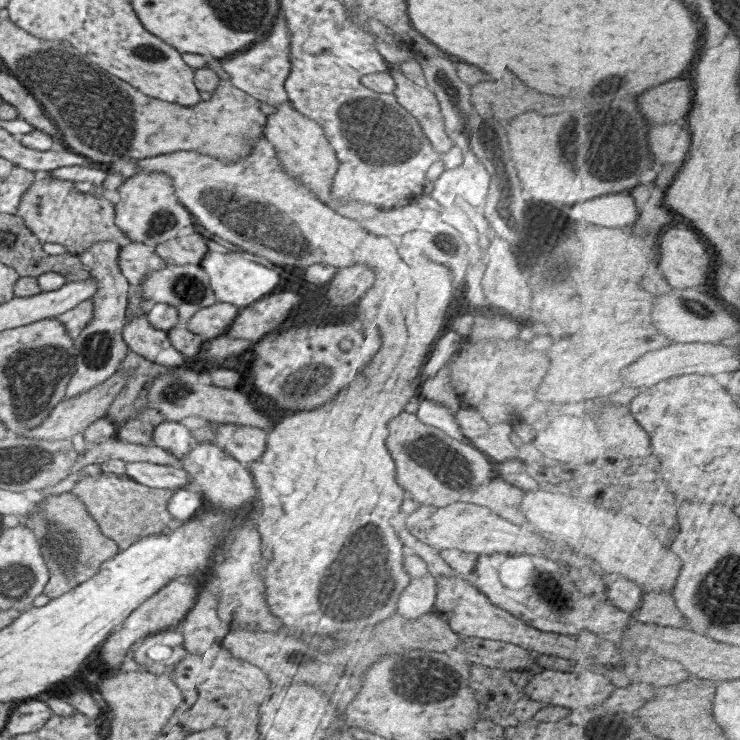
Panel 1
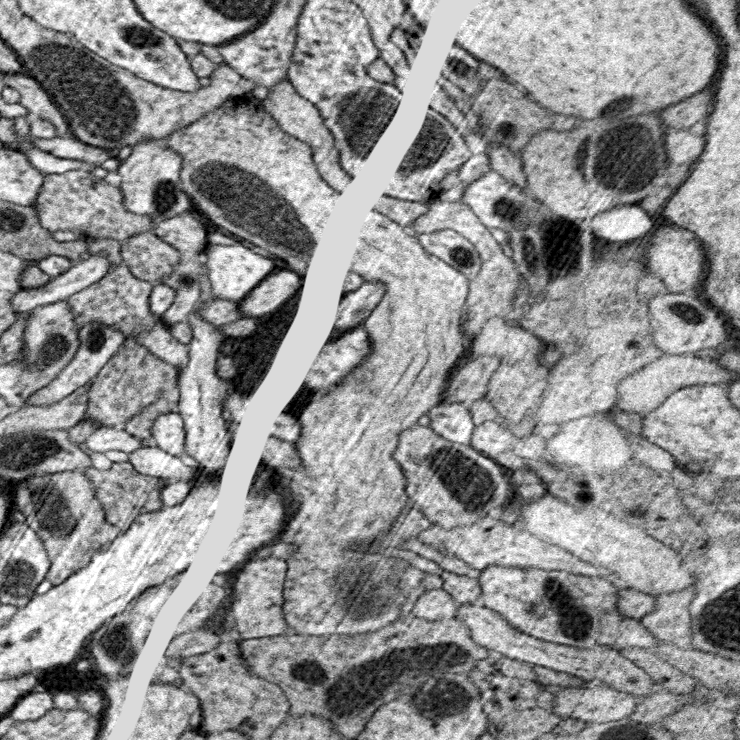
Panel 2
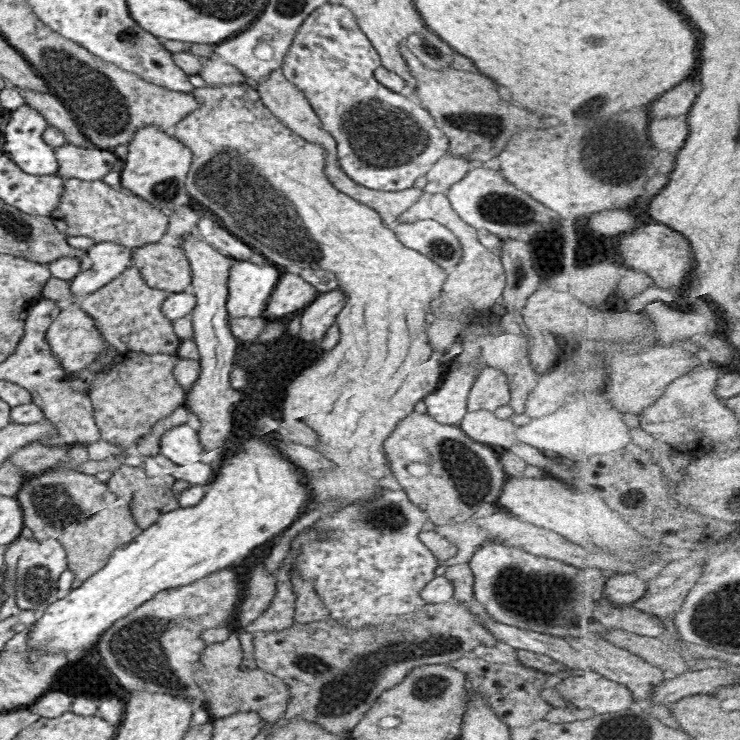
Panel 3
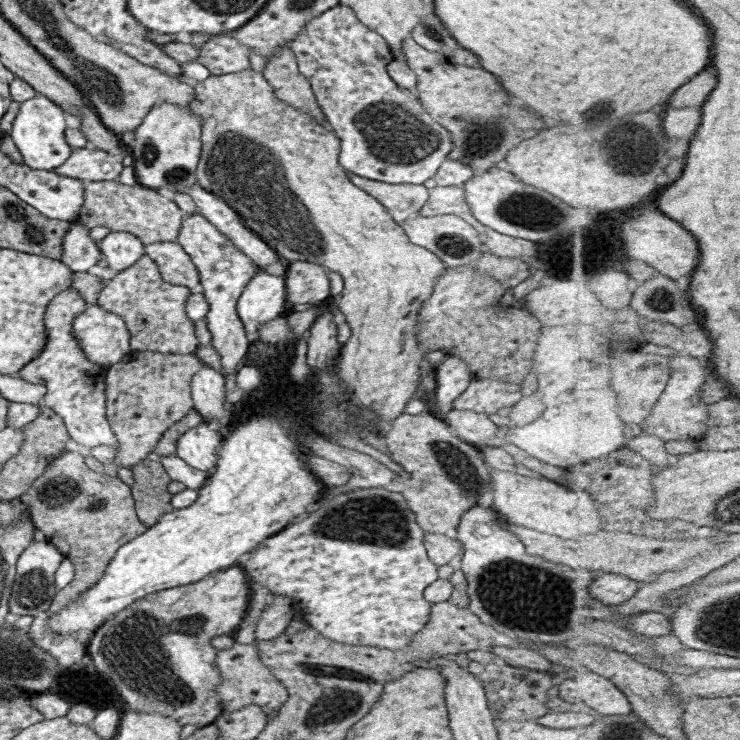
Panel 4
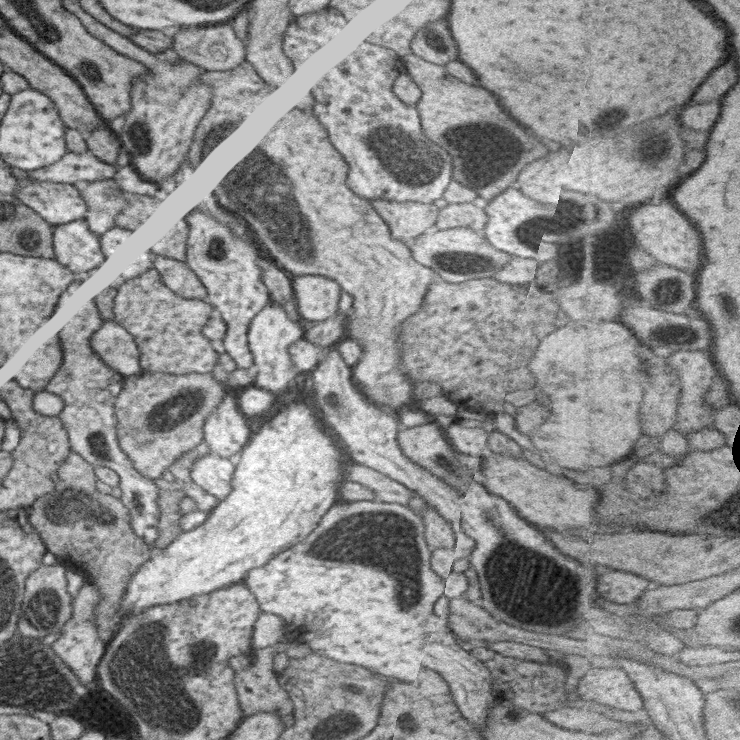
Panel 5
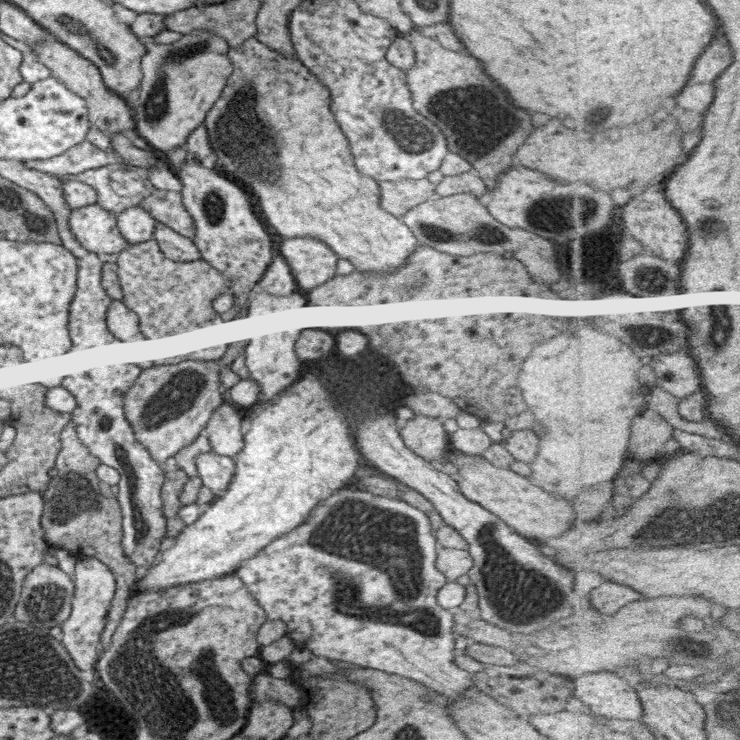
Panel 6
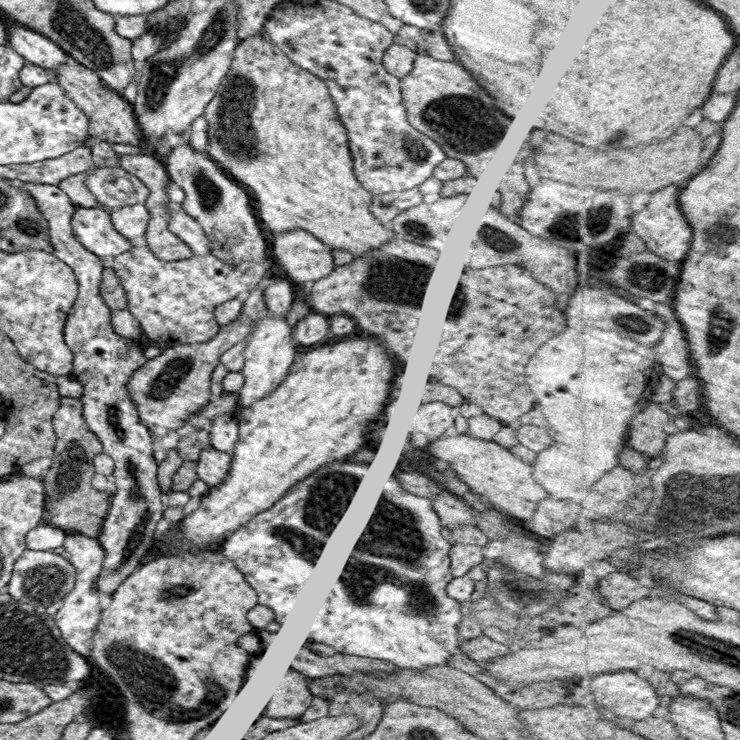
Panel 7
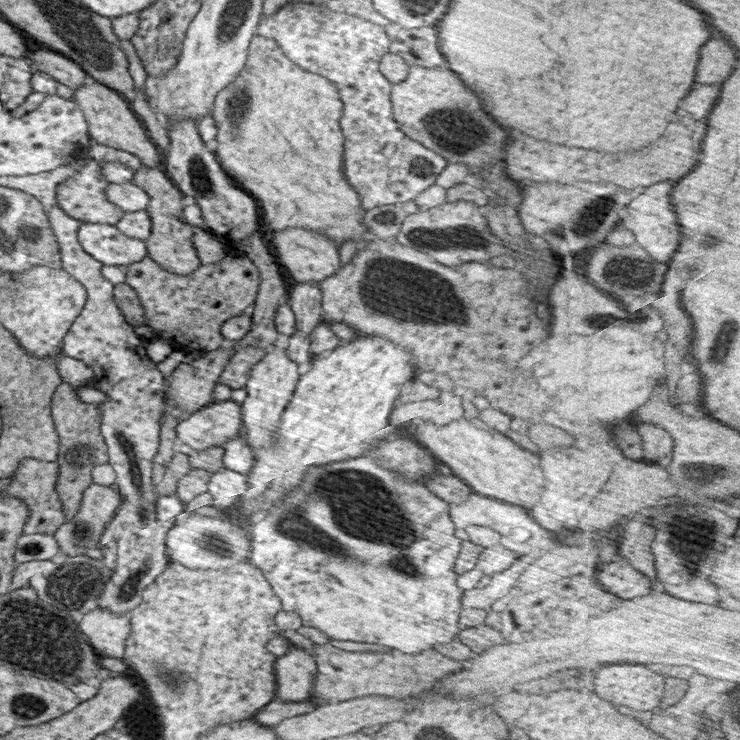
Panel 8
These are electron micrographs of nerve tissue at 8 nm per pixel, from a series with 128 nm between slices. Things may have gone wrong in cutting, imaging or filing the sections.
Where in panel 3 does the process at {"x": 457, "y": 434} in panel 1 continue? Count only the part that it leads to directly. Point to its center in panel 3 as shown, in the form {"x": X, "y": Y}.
{"x": 448, "y": 405}

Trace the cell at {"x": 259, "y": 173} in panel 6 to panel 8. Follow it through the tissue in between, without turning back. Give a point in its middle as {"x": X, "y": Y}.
{"x": 280, "y": 138}

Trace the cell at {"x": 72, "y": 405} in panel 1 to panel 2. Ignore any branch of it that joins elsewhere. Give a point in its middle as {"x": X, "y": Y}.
{"x": 64, "y": 415}

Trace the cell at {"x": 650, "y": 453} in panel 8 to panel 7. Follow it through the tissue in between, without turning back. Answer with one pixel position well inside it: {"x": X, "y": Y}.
{"x": 648, "y": 436}

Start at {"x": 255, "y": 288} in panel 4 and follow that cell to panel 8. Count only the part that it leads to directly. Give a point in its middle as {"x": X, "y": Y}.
{"x": 273, "y": 380}

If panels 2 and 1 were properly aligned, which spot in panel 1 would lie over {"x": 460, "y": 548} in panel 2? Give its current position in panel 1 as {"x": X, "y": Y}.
{"x": 449, "y": 534}

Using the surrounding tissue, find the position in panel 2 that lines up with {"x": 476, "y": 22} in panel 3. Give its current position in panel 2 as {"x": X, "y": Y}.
{"x": 500, "y": 27}

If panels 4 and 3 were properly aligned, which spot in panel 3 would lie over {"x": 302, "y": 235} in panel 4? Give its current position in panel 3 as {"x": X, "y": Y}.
{"x": 294, "y": 238}

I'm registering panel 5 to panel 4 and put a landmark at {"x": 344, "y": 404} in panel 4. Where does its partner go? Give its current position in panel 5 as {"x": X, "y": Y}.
{"x": 350, "y": 423}

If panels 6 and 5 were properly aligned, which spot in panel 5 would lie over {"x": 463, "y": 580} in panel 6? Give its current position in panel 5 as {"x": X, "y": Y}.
{"x": 469, "y": 566}

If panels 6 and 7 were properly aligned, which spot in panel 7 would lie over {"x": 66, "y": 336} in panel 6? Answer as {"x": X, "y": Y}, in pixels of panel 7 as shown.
{"x": 58, "y": 340}

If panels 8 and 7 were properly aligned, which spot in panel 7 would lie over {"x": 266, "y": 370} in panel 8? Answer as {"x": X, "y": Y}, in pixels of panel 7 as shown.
{"x": 265, "y": 360}

